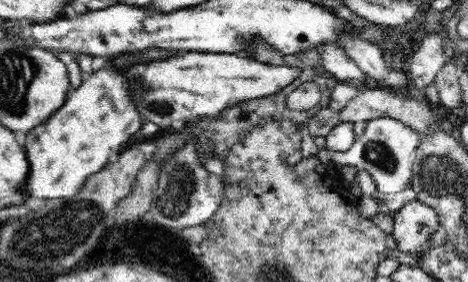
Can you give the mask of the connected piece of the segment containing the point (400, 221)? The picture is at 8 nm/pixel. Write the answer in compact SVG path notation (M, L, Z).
M417 199L405 204L392 216L392 235L397 247L414 258L421 257L421 253L431 247L431 235L438 236L442 232L437 212Z

